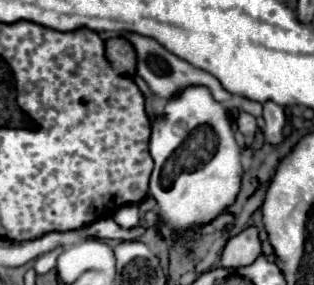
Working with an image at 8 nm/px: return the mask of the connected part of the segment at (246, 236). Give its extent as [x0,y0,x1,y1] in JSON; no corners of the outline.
[221,226,261,268]

